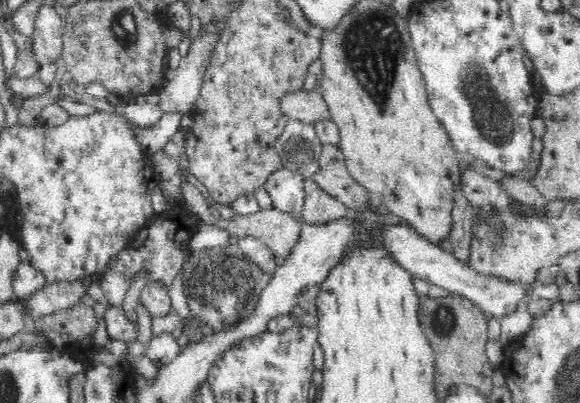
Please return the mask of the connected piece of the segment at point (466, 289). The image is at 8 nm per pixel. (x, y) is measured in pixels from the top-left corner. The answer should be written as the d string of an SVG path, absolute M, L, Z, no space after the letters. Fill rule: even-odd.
M406 224L389 225L380 230L376 234L376 239L384 241L384 245L388 246L388 251L396 257L396 261L408 271L412 272L413 277L424 279L435 287L448 290L453 295L464 298L480 311L484 311L488 317L495 319L505 318L507 315L518 310L520 299L526 298L528 293L533 298L539 298L542 301L551 300L559 297L561 281L554 284L525 284L525 282L513 282L512 280L504 280L490 275L484 275L474 270L468 263L461 261L450 252L442 250L439 244L432 243L426 237L423 237L414 230L414 228Z

